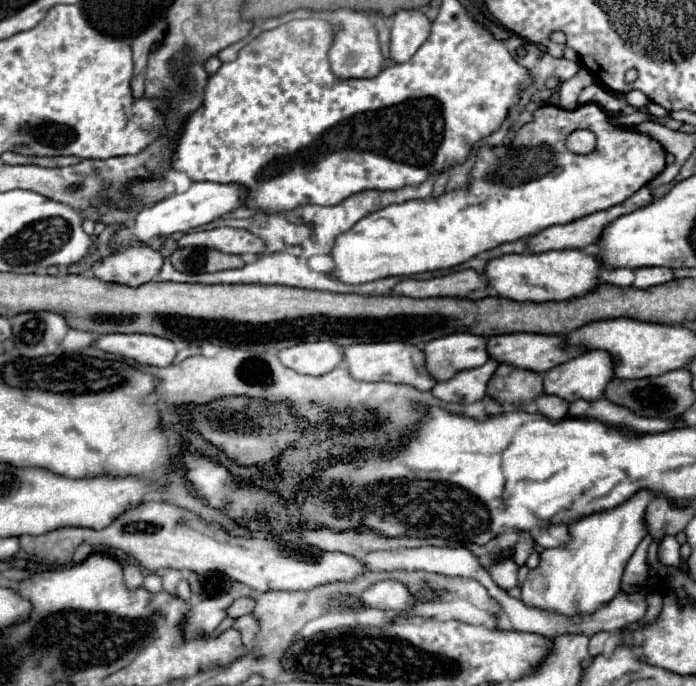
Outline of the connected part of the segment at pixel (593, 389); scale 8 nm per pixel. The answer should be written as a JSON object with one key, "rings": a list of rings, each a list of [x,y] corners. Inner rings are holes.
{"rings":[[[586,351],[564,365],[552,367],[544,377],[544,393],[566,401],[594,401],[604,395],[612,379],[612,359],[604,351]]]}

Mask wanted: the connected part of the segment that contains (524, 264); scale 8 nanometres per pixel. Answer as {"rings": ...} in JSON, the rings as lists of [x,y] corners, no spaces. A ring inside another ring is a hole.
{"rings":[[[564,249],[564,251],[544,251],[544,253],[508,253],[490,259],[484,267],[484,277],[488,285],[506,299],[514,301],[562,301],[580,297],[598,285],[598,273],[602,265],[596,255]]]}

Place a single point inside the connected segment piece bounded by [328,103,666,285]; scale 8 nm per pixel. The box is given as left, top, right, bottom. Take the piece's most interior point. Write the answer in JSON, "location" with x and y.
{"location":[516,191]}

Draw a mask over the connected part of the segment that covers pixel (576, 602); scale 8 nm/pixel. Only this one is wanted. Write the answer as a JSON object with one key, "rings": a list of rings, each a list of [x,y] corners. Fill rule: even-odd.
{"rings":[[[638,491],[626,503],[610,511],[592,513],[570,523],[570,543],[540,553],[538,569],[528,573],[522,585],[522,601],[528,607],[554,611],[566,617],[590,615],[620,593],[620,579],[628,559],[646,535],[644,513],[652,499],[650,491]]]}

